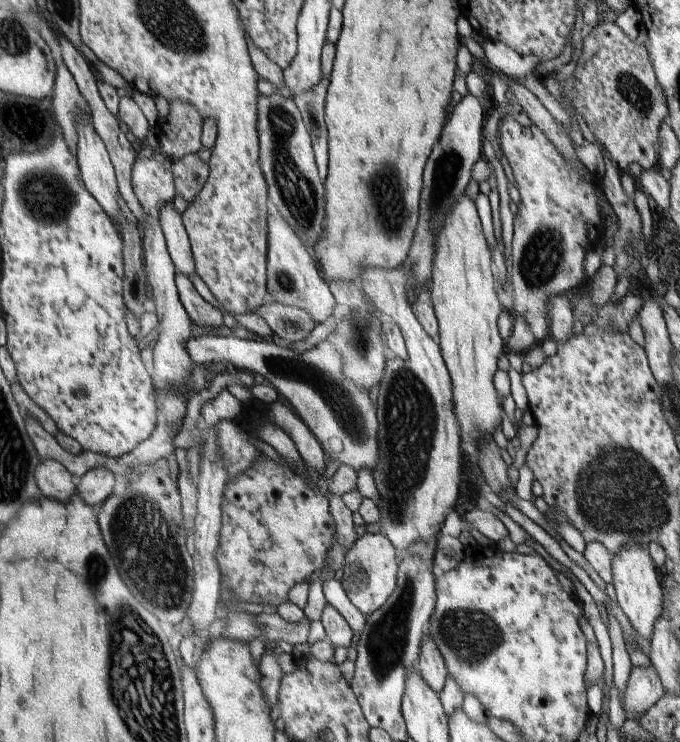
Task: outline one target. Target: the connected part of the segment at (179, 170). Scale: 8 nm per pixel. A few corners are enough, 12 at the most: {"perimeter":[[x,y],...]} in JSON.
{"perimeter":[[196,154],[174,163],[176,192],[189,204],[204,188],[209,164]]}

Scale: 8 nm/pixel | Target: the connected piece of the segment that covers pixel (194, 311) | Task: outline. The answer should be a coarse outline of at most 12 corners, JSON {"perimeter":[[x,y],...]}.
{"perimeter":[[176,272],[177,291],[194,327],[224,326],[224,312],[206,302],[188,276]]}

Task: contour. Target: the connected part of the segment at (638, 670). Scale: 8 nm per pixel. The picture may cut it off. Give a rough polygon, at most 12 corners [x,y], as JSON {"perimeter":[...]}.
{"perimeter":[[652,663],[634,665],[623,694],[628,717],[663,693]]}

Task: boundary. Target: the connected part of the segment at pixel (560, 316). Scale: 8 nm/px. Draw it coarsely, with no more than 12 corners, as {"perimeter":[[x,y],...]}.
{"perimeter":[[566,294],[547,304],[552,338],[566,342],[575,316]]}

